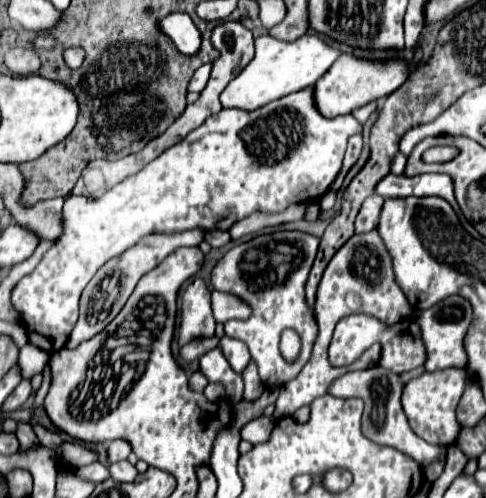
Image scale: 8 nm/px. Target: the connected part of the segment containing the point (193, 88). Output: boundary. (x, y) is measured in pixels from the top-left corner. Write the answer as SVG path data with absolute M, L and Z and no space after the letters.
M204 64L204 66L200 66L196 72L194 72L194 76L192 76L192 80L190 80L190 86L188 86L188 90L190 92L202 92L204 88L206 88L206 84L208 84L208 76L210 76L210 64Z

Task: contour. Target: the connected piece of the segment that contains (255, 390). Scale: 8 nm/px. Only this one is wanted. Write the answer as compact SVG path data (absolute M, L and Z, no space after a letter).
M250 362L250 364L248 364L248 370L244 372L244 376L242 376L242 378L244 378L243 401L256 400L256 398L262 394L264 384L262 384L262 380L258 378L258 372L256 372L254 362Z

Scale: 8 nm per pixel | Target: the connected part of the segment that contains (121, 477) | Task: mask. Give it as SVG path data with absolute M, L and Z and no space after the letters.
M128 460L114 462L114 464L110 464L108 470L110 470L110 476L112 476L114 480L118 480L118 482L134 482L136 476L138 476L136 468L134 468Z

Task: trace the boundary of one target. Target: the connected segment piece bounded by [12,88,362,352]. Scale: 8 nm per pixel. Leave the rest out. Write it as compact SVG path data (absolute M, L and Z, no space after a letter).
M310 88L302 90L302 94L288 94L250 114L246 114L246 110L222 108L216 116L210 116L202 126L192 130L182 142L162 152L138 174L116 184L102 198L70 196L64 202L64 234L44 254L34 272L24 276L12 290L12 304L22 314L24 326L28 324L26 330L30 342L44 352L50 352L50 338L68 338L78 320L78 300L84 286L106 260L122 254L146 234L182 232L198 226L204 230L228 230L234 222L254 212L276 214L292 204L318 200L328 192L342 170L346 142L352 134L362 134L362 124L352 114L338 118L322 116L316 110L314 88Z

